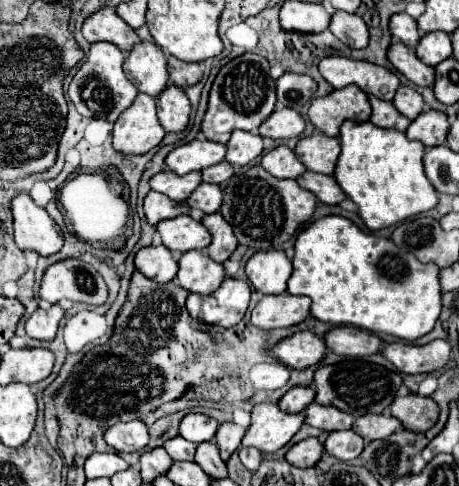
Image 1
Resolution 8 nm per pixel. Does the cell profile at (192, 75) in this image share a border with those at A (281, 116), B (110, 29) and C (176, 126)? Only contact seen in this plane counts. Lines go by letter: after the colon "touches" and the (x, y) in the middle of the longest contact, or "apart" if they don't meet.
A: apart
B: apart
C: touches (177, 86)

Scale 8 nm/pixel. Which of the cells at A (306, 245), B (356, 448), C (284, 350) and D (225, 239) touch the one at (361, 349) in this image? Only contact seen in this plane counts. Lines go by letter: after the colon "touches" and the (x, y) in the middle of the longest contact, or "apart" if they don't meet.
A: touches (357, 327)
B: apart
C: touches (326, 343)
D: apart

